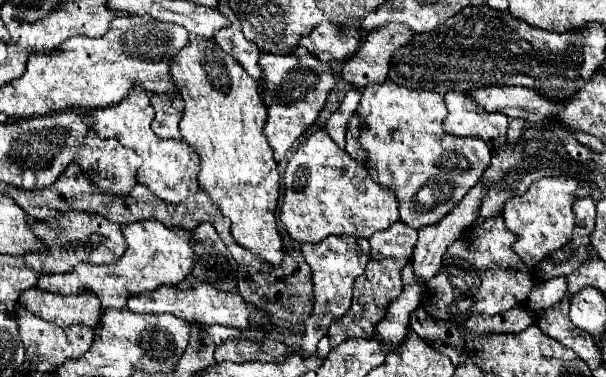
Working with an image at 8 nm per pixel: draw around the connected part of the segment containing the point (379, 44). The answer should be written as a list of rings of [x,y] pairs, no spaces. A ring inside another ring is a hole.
[[[397,22],[369,32],[353,58],[343,64],[343,78],[357,88],[365,88],[369,82],[385,82],[391,56],[397,48],[409,44],[411,38],[413,30]]]

